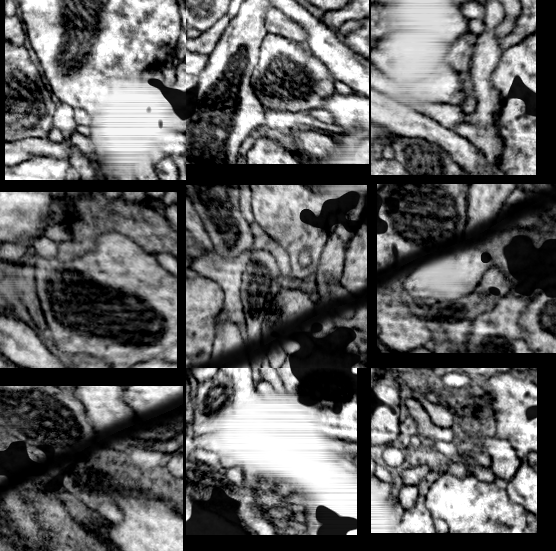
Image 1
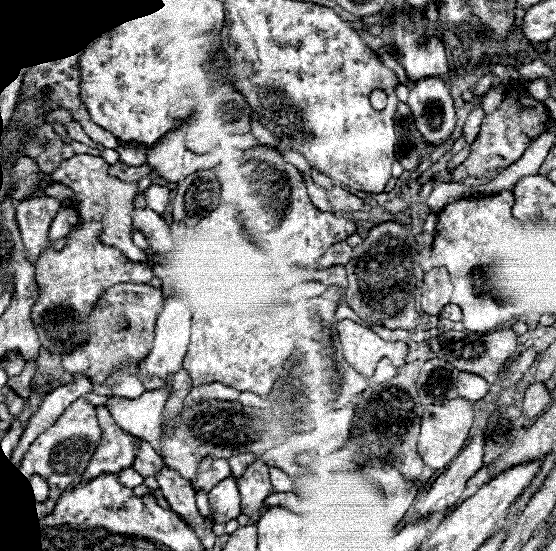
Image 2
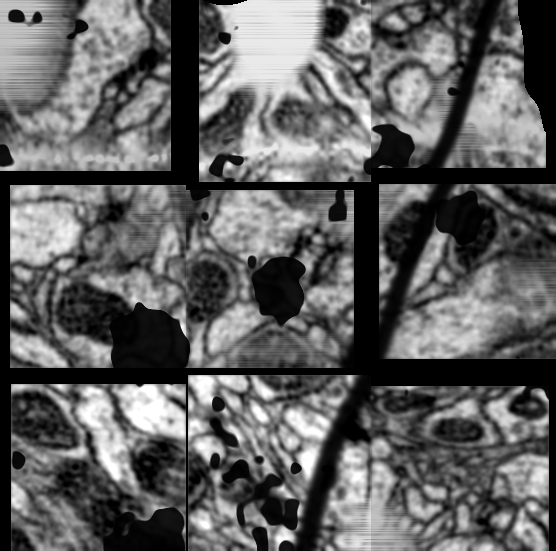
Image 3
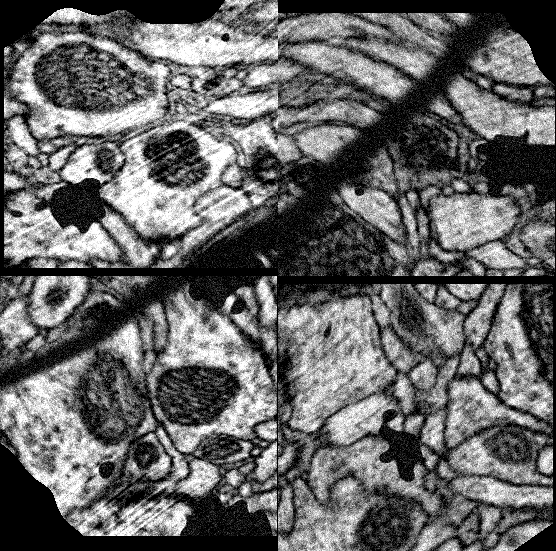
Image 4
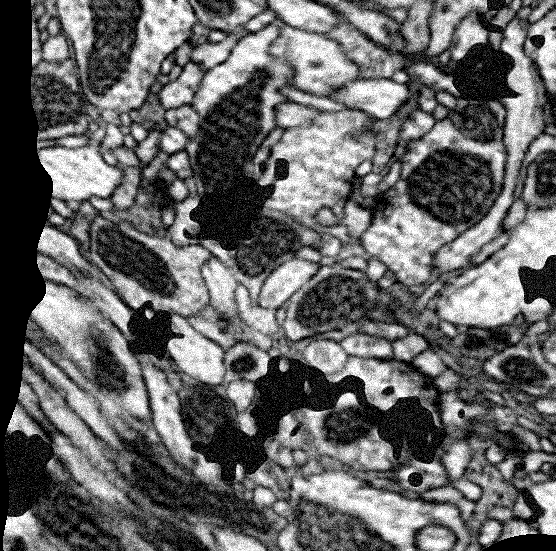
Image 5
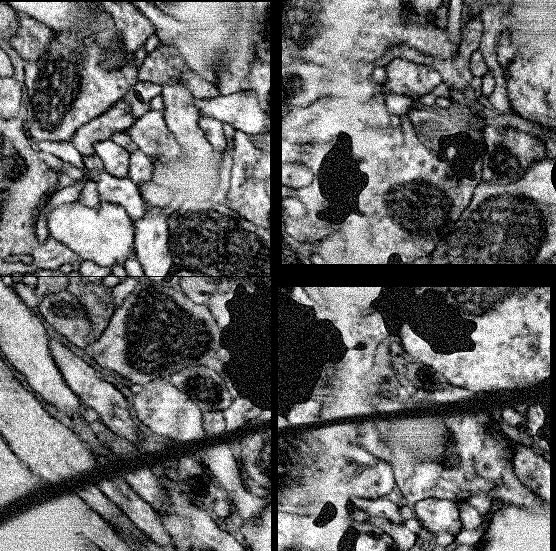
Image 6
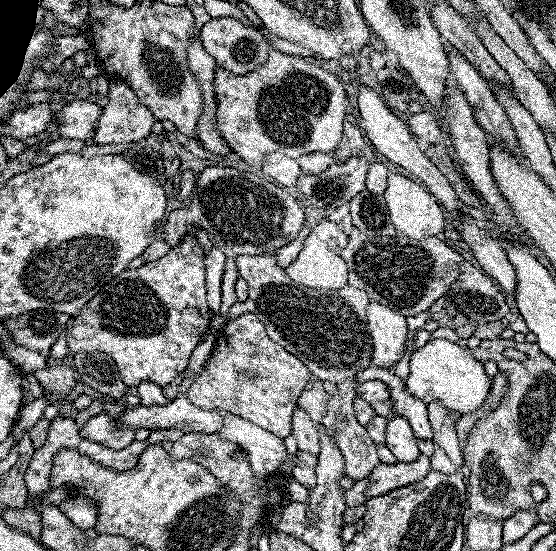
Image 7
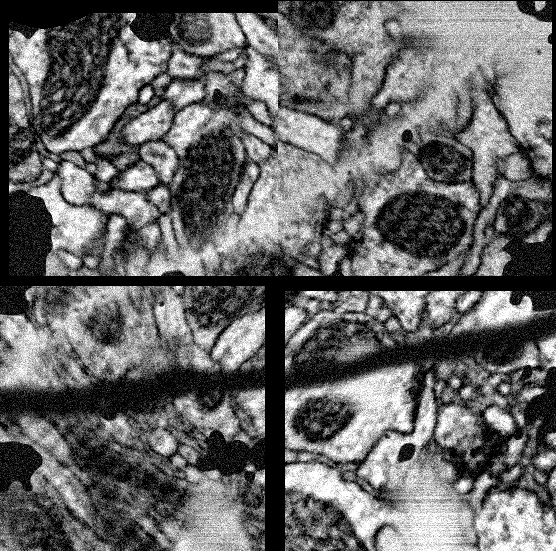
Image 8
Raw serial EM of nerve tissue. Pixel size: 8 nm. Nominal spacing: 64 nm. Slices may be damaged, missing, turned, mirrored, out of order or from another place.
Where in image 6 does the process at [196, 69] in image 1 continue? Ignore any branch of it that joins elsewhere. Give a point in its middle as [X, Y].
[119, 119]

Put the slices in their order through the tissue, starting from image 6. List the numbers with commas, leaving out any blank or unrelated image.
6, 7, 4, 2, 8, 5, 3, 1

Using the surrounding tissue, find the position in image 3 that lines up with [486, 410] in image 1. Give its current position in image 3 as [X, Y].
[483, 474]

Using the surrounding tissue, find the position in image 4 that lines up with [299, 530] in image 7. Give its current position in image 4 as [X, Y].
[466, 433]

